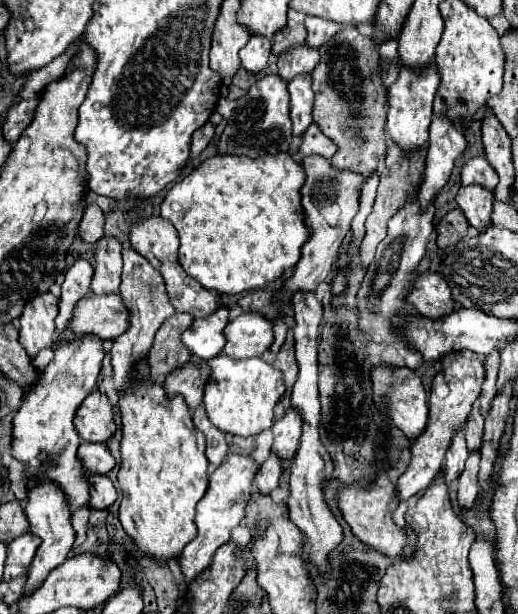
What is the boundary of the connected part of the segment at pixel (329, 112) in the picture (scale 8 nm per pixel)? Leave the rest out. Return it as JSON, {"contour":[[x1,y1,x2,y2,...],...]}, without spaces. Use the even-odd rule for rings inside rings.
{"contour":[[343,28,331,38,331,42,321,46,319,54,321,62,311,76,315,92,315,124,337,146,337,154,331,158,331,164,337,170,349,170,369,180,375,172,381,172,381,164,387,154,387,88,381,80,377,44,373,38,359,34,357,28],[369,78,373,82,369,82]]}

